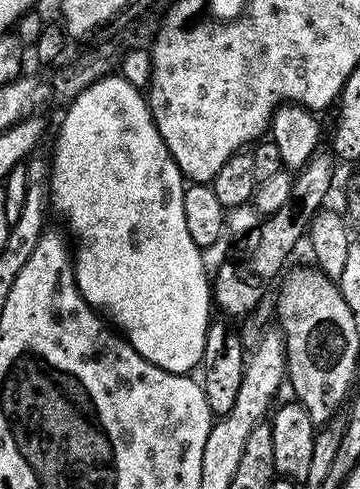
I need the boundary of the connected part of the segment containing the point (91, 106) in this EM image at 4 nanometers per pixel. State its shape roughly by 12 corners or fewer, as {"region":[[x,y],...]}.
{"region":[[143,89],[69,101],[50,205],[80,294],[193,373],[212,284]]}

